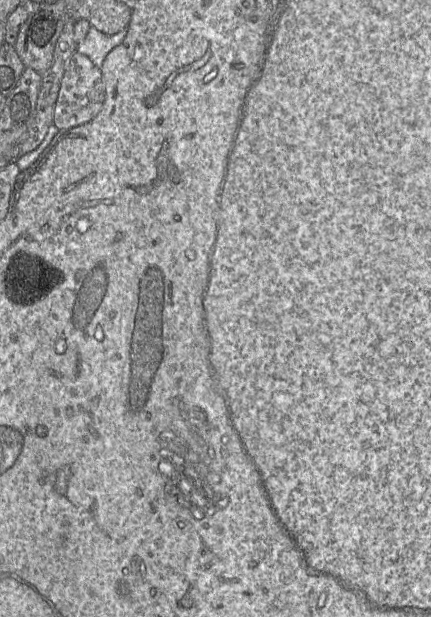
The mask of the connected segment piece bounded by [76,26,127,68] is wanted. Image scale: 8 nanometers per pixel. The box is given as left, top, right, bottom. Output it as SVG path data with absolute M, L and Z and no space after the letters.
M91 26L85 39L77 44L76 51L87 56L95 66L102 67L107 54L127 35L127 27L114 35L106 35Z

